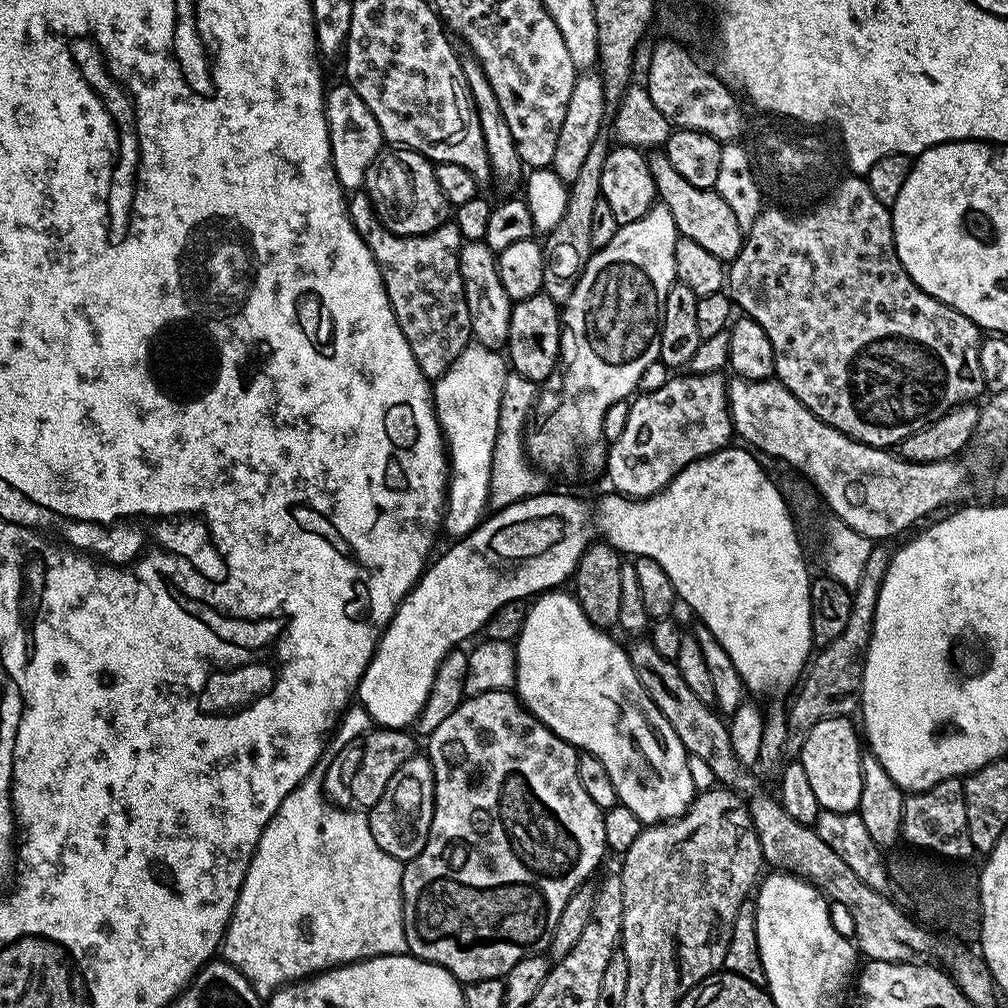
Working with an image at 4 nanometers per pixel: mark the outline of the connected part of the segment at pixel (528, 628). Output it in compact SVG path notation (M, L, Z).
M549 590L541 592L527 605L524 613L524 625L520 635L514 641L516 650L515 695L533 716L537 716L551 732L558 734L558 738L562 738L581 753L589 752L594 754L598 758L598 762L602 762L602 766L606 766L606 771L610 774L610 782L614 782L617 801L625 804L630 810L634 810L634 814L638 814L641 825L663 824L666 820L676 820L692 805L694 795L692 779L690 778L690 766L688 765L689 754L682 746L682 742L678 742L678 734L674 734L670 722L666 722L666 718L662 718L658 706L654 706L654 702L646 694L642 682L638 682L638 674L634 674L634 666L630 662L625 645L622 646L618 641L611 640L608 637L611 635L605 629L594 626L594 622L590 622L590 618L586 618L586 614L580 603L577 602L575 595L571 591L564 591Z

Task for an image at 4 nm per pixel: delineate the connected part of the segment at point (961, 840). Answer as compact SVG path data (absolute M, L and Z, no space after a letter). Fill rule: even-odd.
M960 778L943 780L921 792L905 795L902 810L902 826L900 835L909 840L916 848L925 848L925 853L935 854L948 862L964 862L968 855L973 855L974 849L970 842L970 830L966 830L966 798L964 797L964 781Z

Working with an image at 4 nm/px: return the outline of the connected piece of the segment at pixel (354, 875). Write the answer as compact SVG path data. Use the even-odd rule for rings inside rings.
M321 758L312 767L308 777L293 792L286 794L282 806L278 806L274 818L270 818L270 822L264 827L262 838L252 855L252 861L248 863L246 878L236 899L228 929L224 932L223 959L232 964L252 983L253 990L261 998L271 997L277 988L283 988L285 984L294 984L318 972L326 972L329 968L339 968L341 964L355 964L357 960L368 960L371 956L395 956L408 952L408 943L404 933L404 899L402 898L404 864L395 860L390 854L386 854L386 850L382 850L382 846L374 842L374 834L368 825L368 817L363 811L347 812L344 808L335 808L334 805L324 801L324 775L327 772L327 759Z

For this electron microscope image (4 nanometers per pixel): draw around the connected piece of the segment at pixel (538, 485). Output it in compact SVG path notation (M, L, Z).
M509 371L502 390L498 438L495 439L494 461L491 463L488 504L493 511L500 511L516 501L547 491L547 475L532 464L527 457L526 449L526 422L536 400L536 388L538 386L535 381L517 372Z

